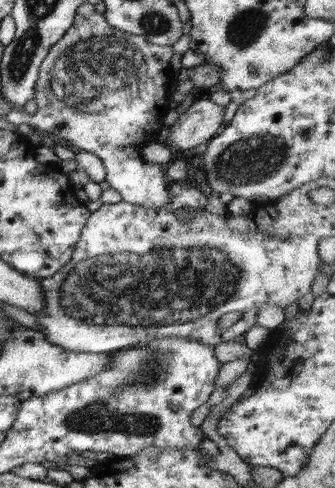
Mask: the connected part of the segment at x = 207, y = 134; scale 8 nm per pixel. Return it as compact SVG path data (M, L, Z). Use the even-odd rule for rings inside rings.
M210 99L196 101L188 111L182 111L174 124L165 144L172 149L180 149L184 154L200 143L210 141L222 127L224 108Z

